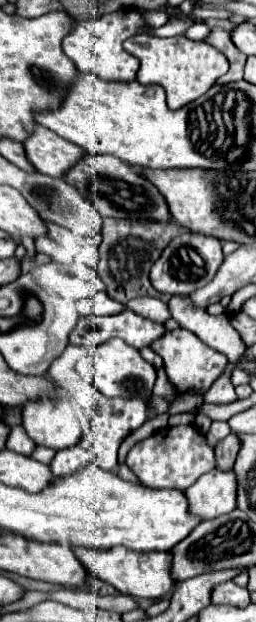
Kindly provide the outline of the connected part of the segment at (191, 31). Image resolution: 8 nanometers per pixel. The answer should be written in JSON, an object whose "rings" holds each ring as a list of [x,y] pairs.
{"rings":[[[197,22],[197,24],[191,24],[187,30],[185,30],[185,36],[191,38],[191,40],[201,40],[207,36],[207,24],[203,22]]]}

